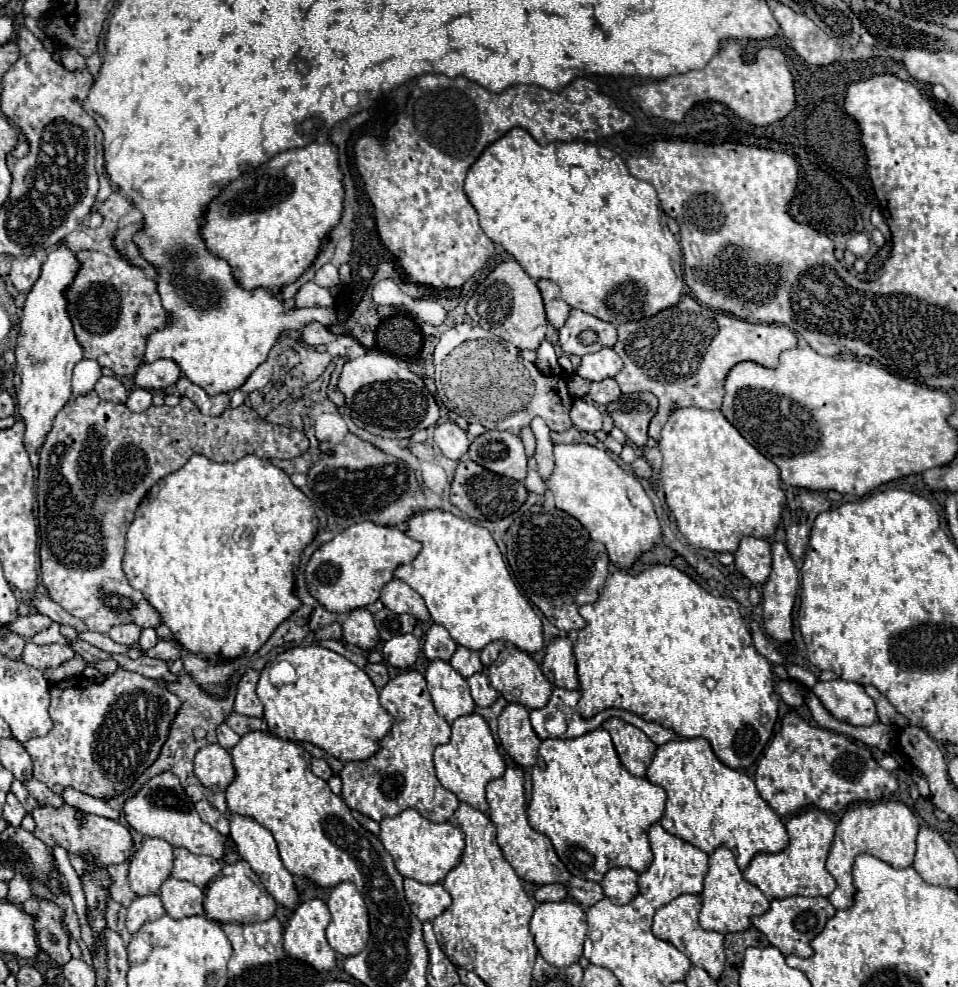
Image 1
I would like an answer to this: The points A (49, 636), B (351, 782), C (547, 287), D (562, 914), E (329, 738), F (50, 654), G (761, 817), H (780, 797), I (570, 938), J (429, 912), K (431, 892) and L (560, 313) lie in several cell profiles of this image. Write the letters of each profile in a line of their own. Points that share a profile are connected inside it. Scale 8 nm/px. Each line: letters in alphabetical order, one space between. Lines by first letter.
A
B
C L
D I
E
F
G
H
J K

